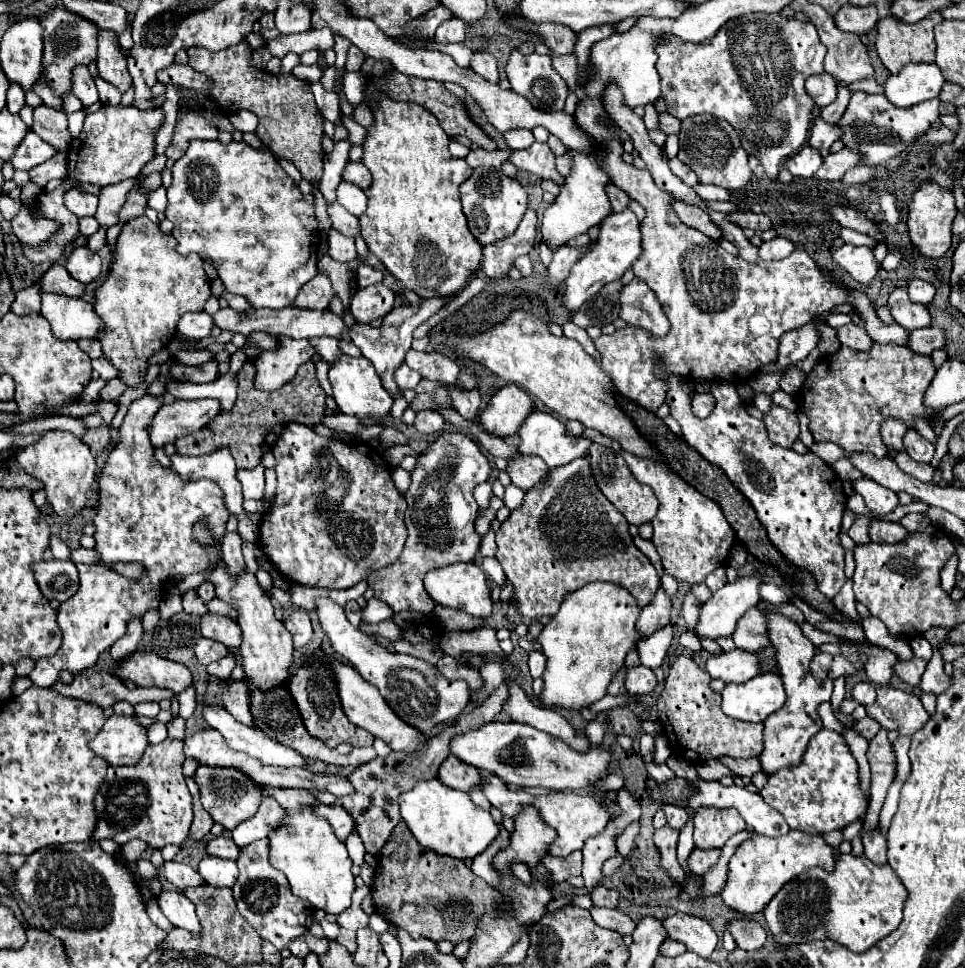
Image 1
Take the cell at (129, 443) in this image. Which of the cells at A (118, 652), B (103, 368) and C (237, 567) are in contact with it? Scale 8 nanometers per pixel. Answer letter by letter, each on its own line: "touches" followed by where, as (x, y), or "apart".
A: touches (125, 631)
B: apart
C: touches (220, 546)

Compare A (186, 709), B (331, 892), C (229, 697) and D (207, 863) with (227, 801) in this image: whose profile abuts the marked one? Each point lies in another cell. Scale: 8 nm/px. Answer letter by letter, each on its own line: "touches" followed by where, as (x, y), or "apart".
A: apart
B: touches (259, 791)
C: apart
D: apart

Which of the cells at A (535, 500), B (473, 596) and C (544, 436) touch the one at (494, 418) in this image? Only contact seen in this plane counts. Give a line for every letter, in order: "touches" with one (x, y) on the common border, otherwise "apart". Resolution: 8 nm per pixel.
A: apart
B: apart
C: touches (525, 419)

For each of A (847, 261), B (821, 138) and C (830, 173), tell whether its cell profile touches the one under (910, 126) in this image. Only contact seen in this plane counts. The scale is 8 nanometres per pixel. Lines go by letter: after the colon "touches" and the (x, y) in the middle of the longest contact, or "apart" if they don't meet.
A: apart
B: touches (841, 130)
C: touches (857, 152)

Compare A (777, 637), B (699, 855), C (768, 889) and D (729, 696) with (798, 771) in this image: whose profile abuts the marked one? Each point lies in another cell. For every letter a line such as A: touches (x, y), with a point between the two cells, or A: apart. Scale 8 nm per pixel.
A: touches (799, 761)
B: apart
C: touches (806, 832)
D: apart

